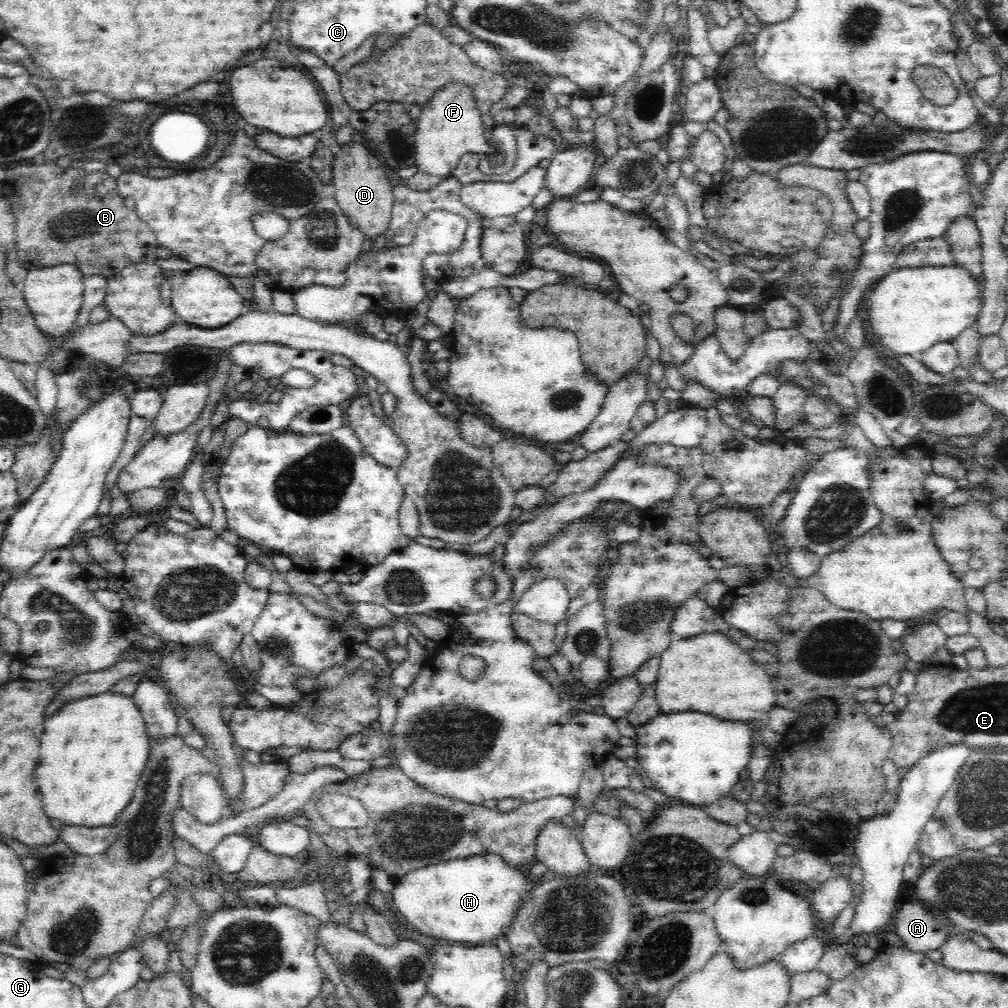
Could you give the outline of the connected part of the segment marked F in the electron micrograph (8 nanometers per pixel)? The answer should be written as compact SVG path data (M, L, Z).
M452 83L439 90L431 103L422 109L417 122L414 149L417 172L440 177L440 180L453 178L453 172L462 156L474 152L488 152L489 141L484 136L480 116L468 85Z

